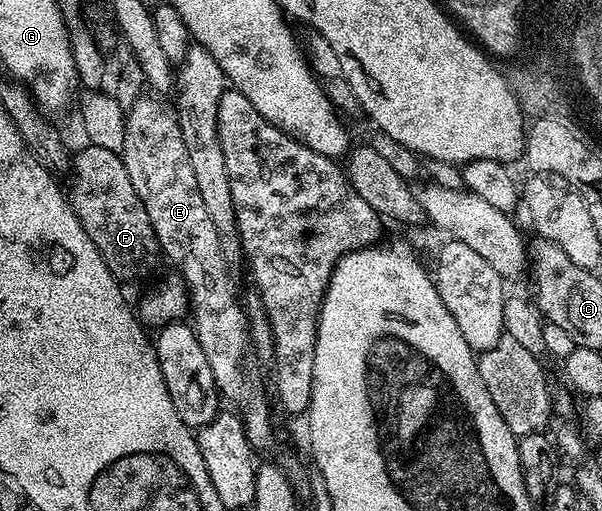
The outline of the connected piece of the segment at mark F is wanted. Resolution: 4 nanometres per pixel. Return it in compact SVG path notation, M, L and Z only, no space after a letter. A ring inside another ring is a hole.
M87 144L86 149L75 152L72 157L72 174L74 178L68 185L70 206L74 208L74 214L80 219L84 231L88 231L88 239L96 243L96 251L104 259L108 271L119 283L126 281L138 281L146 277L158 265L160 250L156 231L152 227L152 219L148 219L148 211L144 211L144 203L140 203L140 195L136 195L136 187L132 187L132 179L128 179L128 167L124 167L121 156L104 147Z

